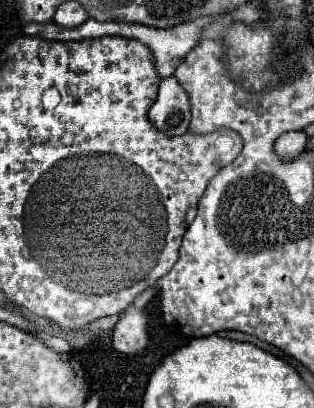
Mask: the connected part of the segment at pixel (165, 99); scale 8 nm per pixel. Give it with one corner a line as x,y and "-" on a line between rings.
174,76
160,82
158,98
150,110
150,120
166,136
182,136
190,124
190,100

